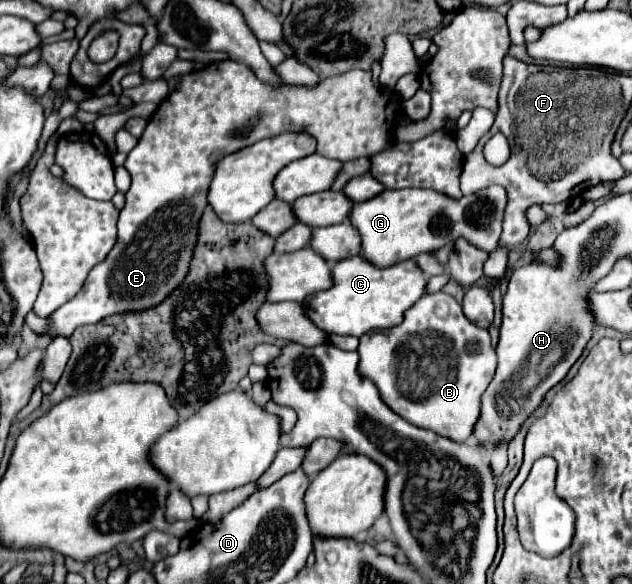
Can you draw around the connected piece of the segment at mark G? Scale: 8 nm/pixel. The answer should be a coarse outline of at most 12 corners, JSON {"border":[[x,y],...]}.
{"border":[[384,190],[348,220],[386,268],[462,236],[498,250],[506,190]]}

